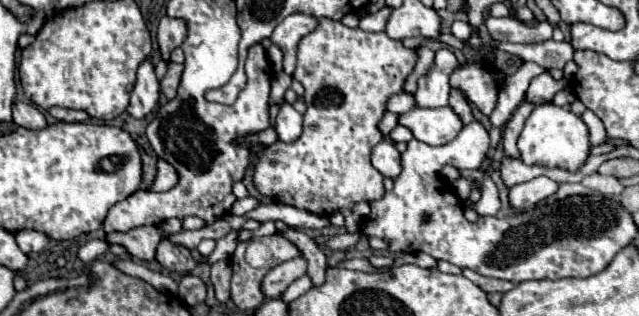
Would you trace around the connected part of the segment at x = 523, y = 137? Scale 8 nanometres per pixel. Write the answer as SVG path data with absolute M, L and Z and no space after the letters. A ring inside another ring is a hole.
M544 103L534 107L530 117L526 119L526 125L518 137L518 149L526 165L564 167L568 171L576 171L590 153L588 127L570 109L558 107L554 103Z

